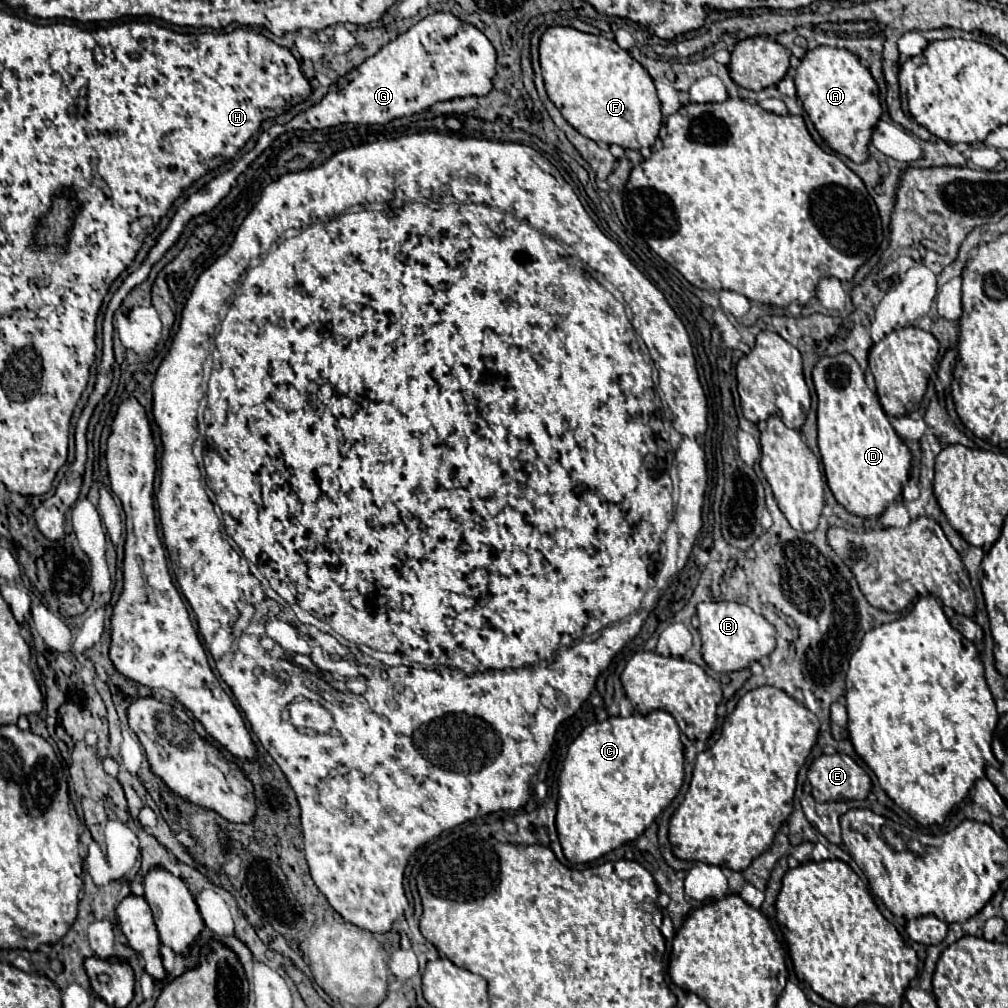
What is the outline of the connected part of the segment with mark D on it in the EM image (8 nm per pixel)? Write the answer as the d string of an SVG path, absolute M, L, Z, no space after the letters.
M836 354L836 356L824 356L812 370L814 388L818 394L818 448L820 458L824 464L826 482L836 496L836 500L852 514L862 518L874 518L880 516L888 504L892 504L906 484L906 478L910 476L910 450L906 444L894 434L894 428L884 414L876 394L866 386L864 372L854 360L852 354Z

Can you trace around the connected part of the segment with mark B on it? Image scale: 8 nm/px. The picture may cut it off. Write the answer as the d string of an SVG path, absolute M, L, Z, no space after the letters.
M702 602L696 606L702 636L702 658L716 672L736 672L776 648L776 630L760 614L738 602Z

